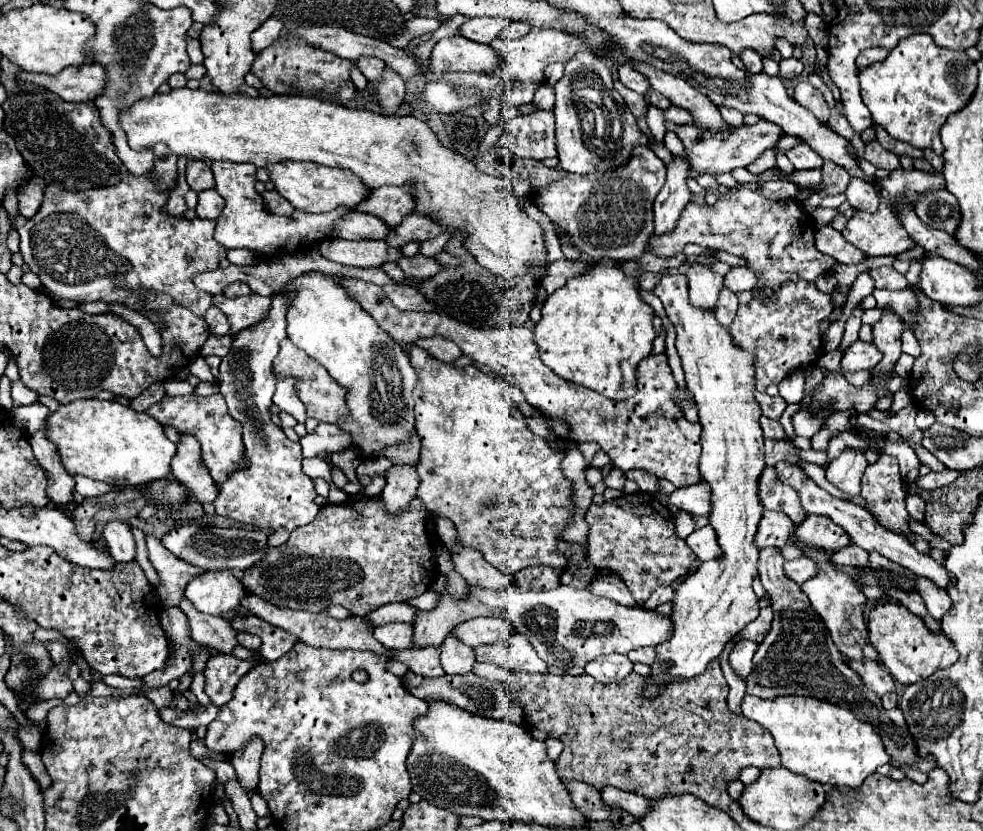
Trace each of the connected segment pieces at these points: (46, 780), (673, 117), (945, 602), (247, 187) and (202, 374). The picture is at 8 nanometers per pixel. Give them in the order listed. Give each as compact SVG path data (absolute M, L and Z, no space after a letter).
M23 750L21 762L25 764L25 768L33 776L33 780L39 784L39 788L47 790L49 784L51 784L51 778L49 778L49 774L47 774L43 762L41 762L41 752L39 750Z
M671 106L671 108L665 110L663 114L665 114L667 120L671 120L671 122L675 122L675 124L693 124L693 122L695 122L695 118L691 116L691 112L687 112L687 110L683 110L683 108L677 108L677 106Z
M909 576L909 578L917 580L917 584L921 584L921 596L927 604L927 610L935 620L939 620L951 608L951 598L949 598L947 590L937 588L931 580L921 580L917 576Z
M213 162L211 170L215 174L215 190L223 196L225 208L217 218L213 238L223 244L225 248L247 248L257 250L261 254L275 254L275 252L297 252L307 248L307 244L321 242L325 238L333 238L333 224L339 220L349 208L335 208L333 212L325 214L309 214L309 212L295 212L291 218L275 216L265 210L263 196L255 189L256 170L253 164L235 164L235 162Z
M197 356L197 360L193 360L193 362L191 362L189 372L191 372L191 374L195 374L201 382L215 382L215 378L213 378L213 374L211 374L211 370L209 370L207 362L203 360L203 356Z

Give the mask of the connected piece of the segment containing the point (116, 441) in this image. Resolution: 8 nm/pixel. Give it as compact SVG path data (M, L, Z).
M97 398L77 400L73 404L59 406L47 418L47 438L57 446L61 464L71 476L87 476L115 486L141 486L153 480L169 478L171 458L175 456L175 444L165 436L163 426L155 418L139 414L119 402L103 402Z

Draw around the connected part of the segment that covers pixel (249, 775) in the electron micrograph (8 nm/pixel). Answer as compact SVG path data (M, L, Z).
M253 738L245 750L237 752L231 756L231 764L237 772L237 782L241 784L243 790L253 792L257 788L259 782L259 760L261 760L261 752L263 752L263 744L261 740Z

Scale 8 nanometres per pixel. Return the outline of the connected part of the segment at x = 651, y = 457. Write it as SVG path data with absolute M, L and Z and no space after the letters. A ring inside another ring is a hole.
M343 278L341 280L343 288L347 288L347 292L377 320L377 324L389 332L393 336L395 342L399 344L413 344L417 338L427 338L427 336L445 336L449 340L453 340L461 352L465 356L469 356L471 360L489 366L493 372L501 374L511 386L519 388L525 394L525 400L533 406L537 406L543 412L549 412L549 416L557 416L569 422L571 426L571 438L581 442L597 442L601 444L601 448L609 454L611 462L621 468L623 472L627 470L635 470L635 468L643 468L647 472L653 472L657 478L665 478L669 480L675 488L683 488L683 486L691 486L691 484L699 484L703 482L699 468L697 468L697 460L701 456L701 426L699 424L691 424L681 416L681 410L673 404L671 394L677 388L677 382L671 374L671 368L667 364L667 356L663 354L651 354L647 356L639 368L637 368L637 394L629 400L623 402L613 402L605 396L601 396L599 392L581 388L569 380L561 380L551 368L547 368L541 358L537 356L537 346L533 344L533 336L531 330L525 326L509 326L509 328L473 328L467 324L461 324L445 314L425 314L425 312L403 312L399 308L395 308L391 304L391 300L385 296L381 286L375 286L371 282L363 282L363 280L355 280L355 278ZM617 416L627 416L627 422L617 422Z

